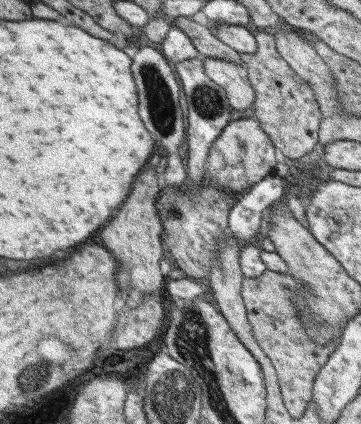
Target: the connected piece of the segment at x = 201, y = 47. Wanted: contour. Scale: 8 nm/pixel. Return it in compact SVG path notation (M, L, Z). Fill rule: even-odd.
M178 16L173 24L182 29L193 40L195 48L203 57L223 59L223 61L246 67L242 54L219 39L209 26L200 25L187 16Z

